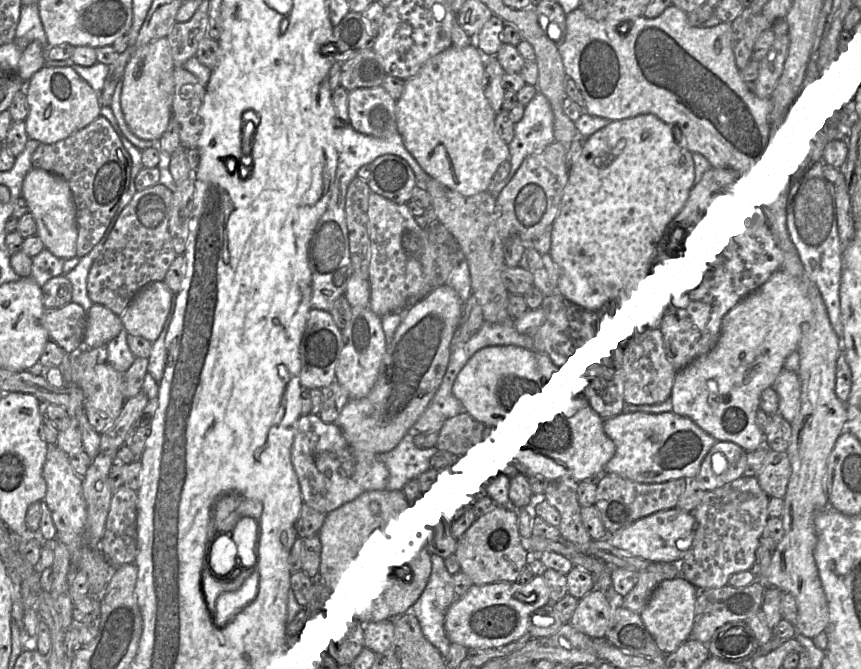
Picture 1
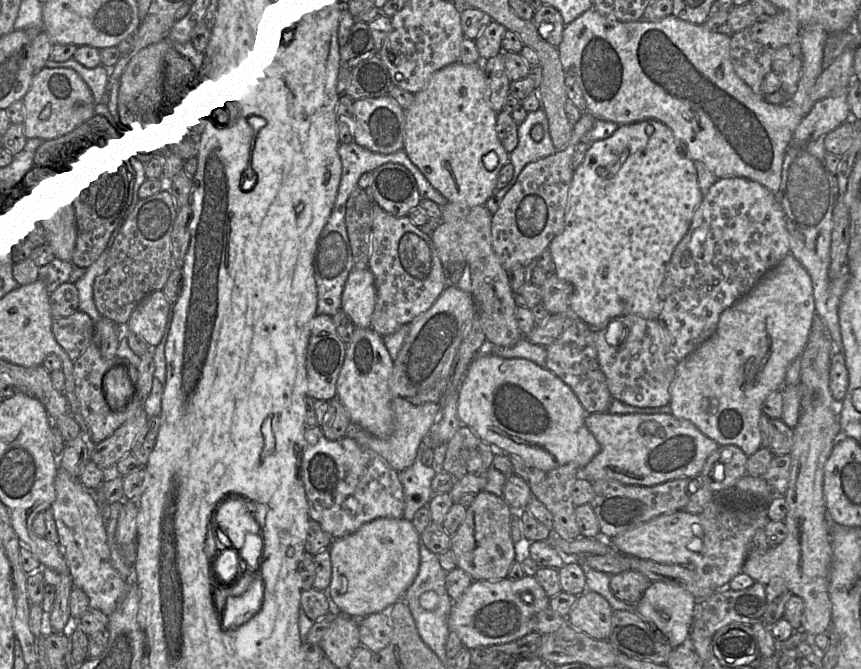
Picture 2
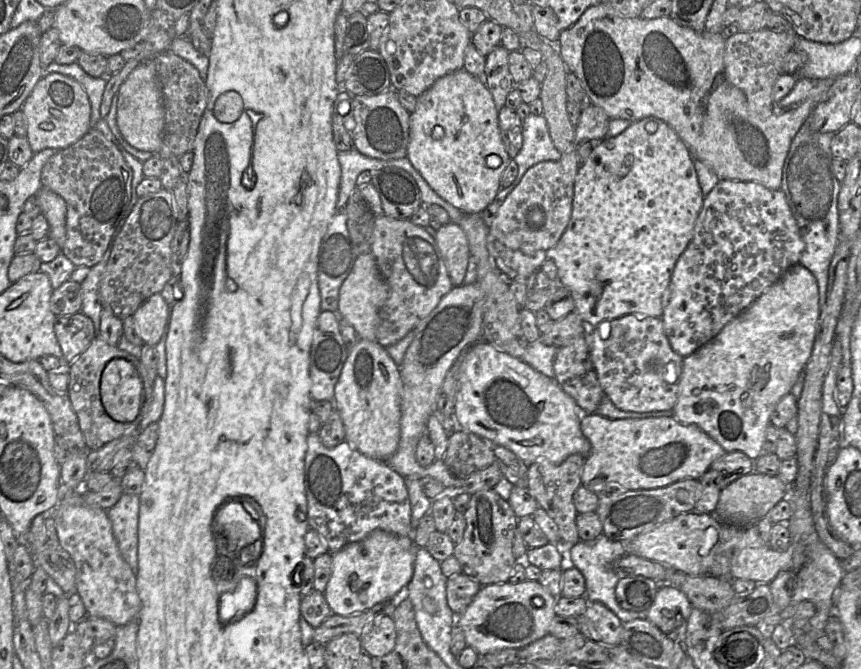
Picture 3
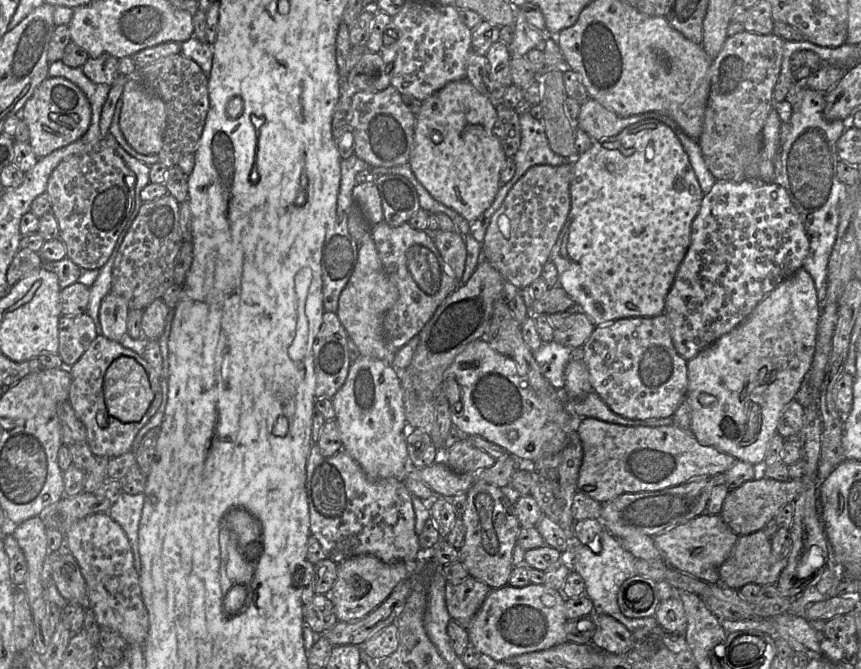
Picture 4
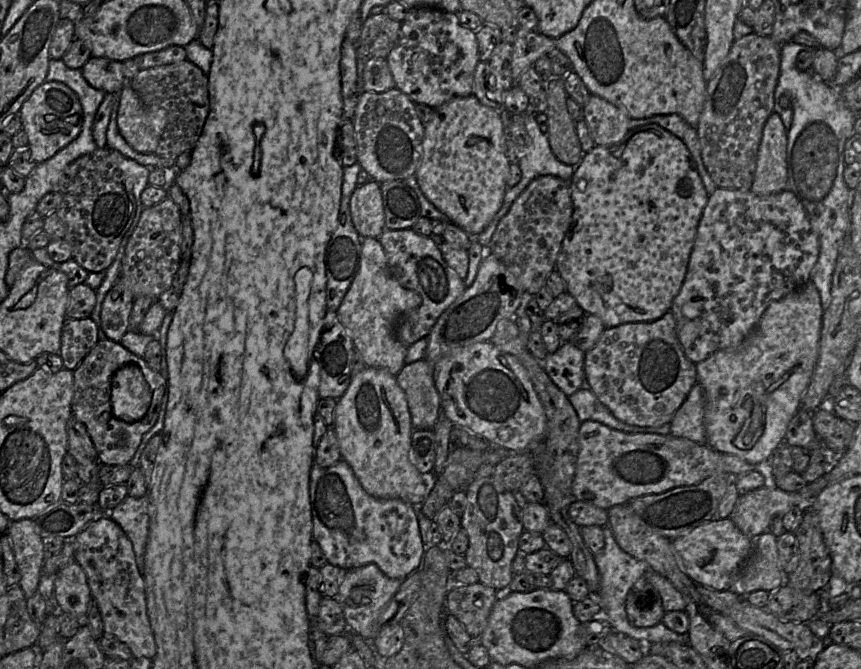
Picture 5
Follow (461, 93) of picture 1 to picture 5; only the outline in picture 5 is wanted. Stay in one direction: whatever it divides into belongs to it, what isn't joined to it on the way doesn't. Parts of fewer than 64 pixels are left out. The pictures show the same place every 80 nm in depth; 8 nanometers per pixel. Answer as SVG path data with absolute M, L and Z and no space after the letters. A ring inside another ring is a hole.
M474 95L454 97L433 108L432 119L424 124L421 160L416 179L425 197L448 219L470 236L481 233L504 202L510 162L505 154L505 139L499 112L483 105Z

